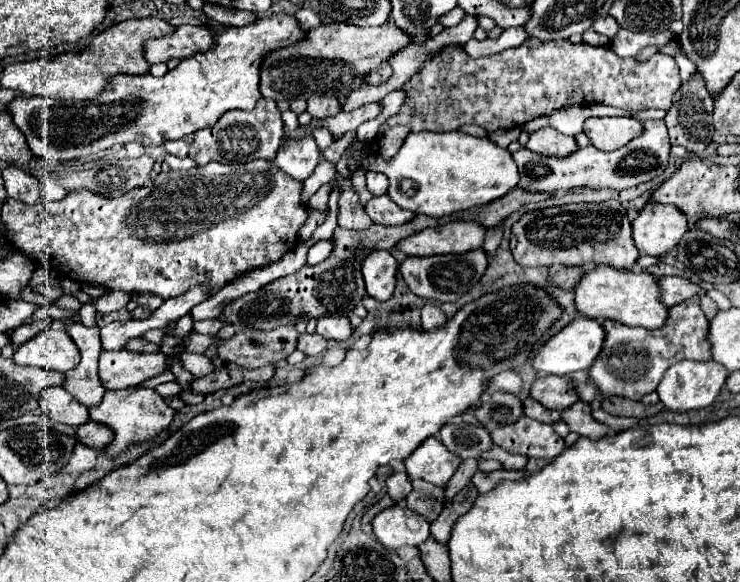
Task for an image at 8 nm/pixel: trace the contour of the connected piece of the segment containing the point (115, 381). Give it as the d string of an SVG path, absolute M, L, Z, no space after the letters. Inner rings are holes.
M121 348L119 351L102 351L99 358L99 378L107 390L123 390L123 388L133 388L161 372L167 370L165 364L167 356L163 352L153 352L153 354L143 354L143 352L131 352Z

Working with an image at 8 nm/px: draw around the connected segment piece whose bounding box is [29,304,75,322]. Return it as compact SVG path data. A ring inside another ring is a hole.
M55 304L53 306L47 306L47 308L39 308L33 316L31 316L31 320L29 322L35 322L35 320L43 320L43 318L53 318L53 320L61 320L61 318L65 318L65 316L73 316L75 312L71 312L71 310L61 310L61 308L57 308Z

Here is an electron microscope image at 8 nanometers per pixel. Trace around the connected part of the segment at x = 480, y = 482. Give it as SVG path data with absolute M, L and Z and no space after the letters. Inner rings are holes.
M504 469L495 470L489 473L477 471L472 477L472 482L480 493L486 493L503 480L521 480L528 476L527 472L524 471L507 471Z

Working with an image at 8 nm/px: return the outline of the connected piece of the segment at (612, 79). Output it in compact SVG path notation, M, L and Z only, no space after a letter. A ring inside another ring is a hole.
M527 38L525 44L517 48L503 50L499 54L473 60L461 46L447 46L437 54L433 60L425 62L421 72L417 72L403 88L407 90L405 104L401 106L399 114L395 114L389 122L391 126L409 126L413 132L431 130L431 132L449 132L457 130L463 124L477 124L489 132L515 128L533 118L547 116L553 110L565 106L579 106L579 104L607 104L625 108L631 112L647 110L647 108L661 108L669 110L671 98L681 86L679 68L673 58L665 54L655 54L649 62L639 64L635 58L619 58L609 46L589 46L585 42L573 44L571 40L557 40L557 42L541 42Z

